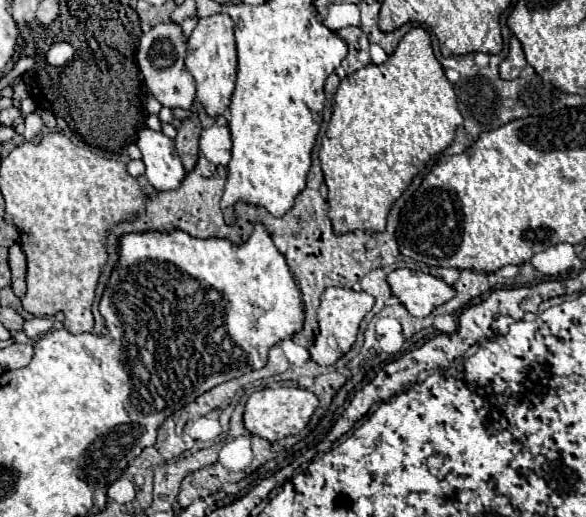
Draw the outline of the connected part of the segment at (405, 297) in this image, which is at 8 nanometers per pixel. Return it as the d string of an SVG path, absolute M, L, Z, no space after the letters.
M399 268L387 276L391 292L401 300L409 314L423 318L429 316L437 306L453 298L453 288L441 278L431 274Z

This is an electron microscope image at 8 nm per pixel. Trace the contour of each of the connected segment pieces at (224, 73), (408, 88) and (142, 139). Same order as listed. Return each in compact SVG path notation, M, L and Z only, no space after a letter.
M227 14L201 18L189 36L189 54L185 58L187 70L197 82L197 100L207 108L207 114L221 116L231 102L237 74L237 48L233 34L233 20Z
M411 28L399 42L397 50L383 62L383 64L367 64L365 68L359 68L357 72L353 72L353 76L345 76L345 80L341 80L337 94L333 98L333 116L327 128L327 136L323 138L321 144L321 152L319 152L319 160L321 160L321 168L325 174L325 184L329 188L329 218L333 224L333 230L337 234L345 234L345 232L353 232L353 230L369 230L369 232L383 232L385 230L385 220L389 214L389 208L393 206L393 202L403 194L403 190L411 184L411 180L421 172L421 162L427 164L433 156L437 156L439 152L443 152L455 136L457 126L463 122L459 110L457 110L457 98L455 98L455 90L451 86L451 82L445 78L445 70L441 68L439 60L433 54L431 48L431 36L423 30L423 28Z
M143 128L137 138L137 146L143 154L143 162L147 166L145 176L155 190L175 190L183 176L185 168L177 156L175 144L161 130Z

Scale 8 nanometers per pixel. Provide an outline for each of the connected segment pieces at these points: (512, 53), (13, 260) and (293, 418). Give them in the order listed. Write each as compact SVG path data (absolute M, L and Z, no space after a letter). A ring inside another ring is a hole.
M513 36L511 42L509 42L509 56L499 66L501 78L513 80L513 78L517 78L521 74L523 68L527 68L527 58L525 58L525 52L523 52L521 42Z
M13 244L13 248L9 250L9 266L13 278L25 278L25 254L19 244Z
M265 388L259 392L253 392L245 404L243 412L243 424L253 436L261 436L269 442L277 442L281 438L287 438L291 434L299 434L303 426L309 422L311 414L315 412L319 400L315 394L311 394L305 388Z

